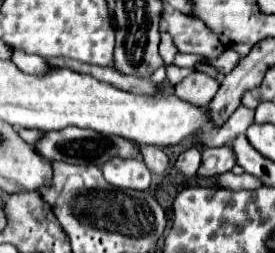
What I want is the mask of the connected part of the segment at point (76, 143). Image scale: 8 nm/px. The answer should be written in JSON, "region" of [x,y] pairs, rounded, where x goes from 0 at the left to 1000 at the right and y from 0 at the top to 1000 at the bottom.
{"region":[[[247,498],[211,522],[167,522],[160,545],[131,569],[131,593],[145,593],[145,609],[160,609],[160,625],[225,632],[225,640],[255,640],[255,648],[305,648],[305,656],[371,656],[422,617],[429,625],[516,625],[509,577],[465,545],[385,538],[385,530],[356,530],[342,514],[276,506],[276,498]]]}

